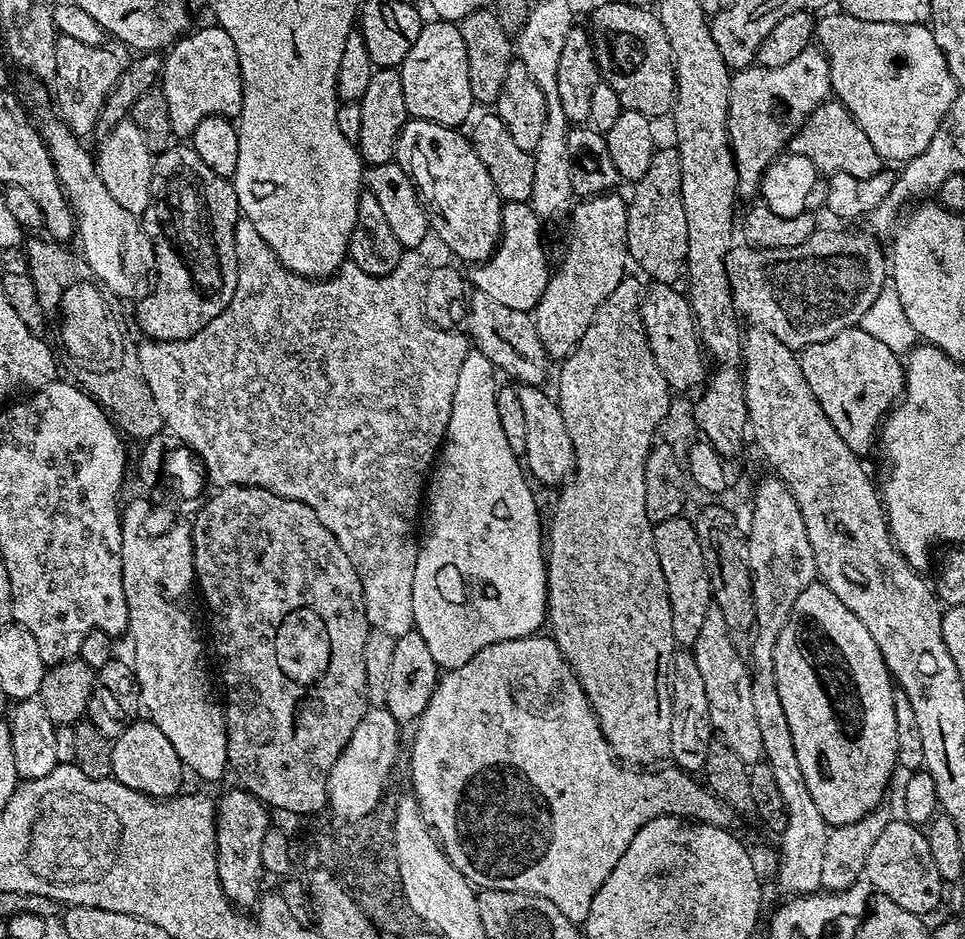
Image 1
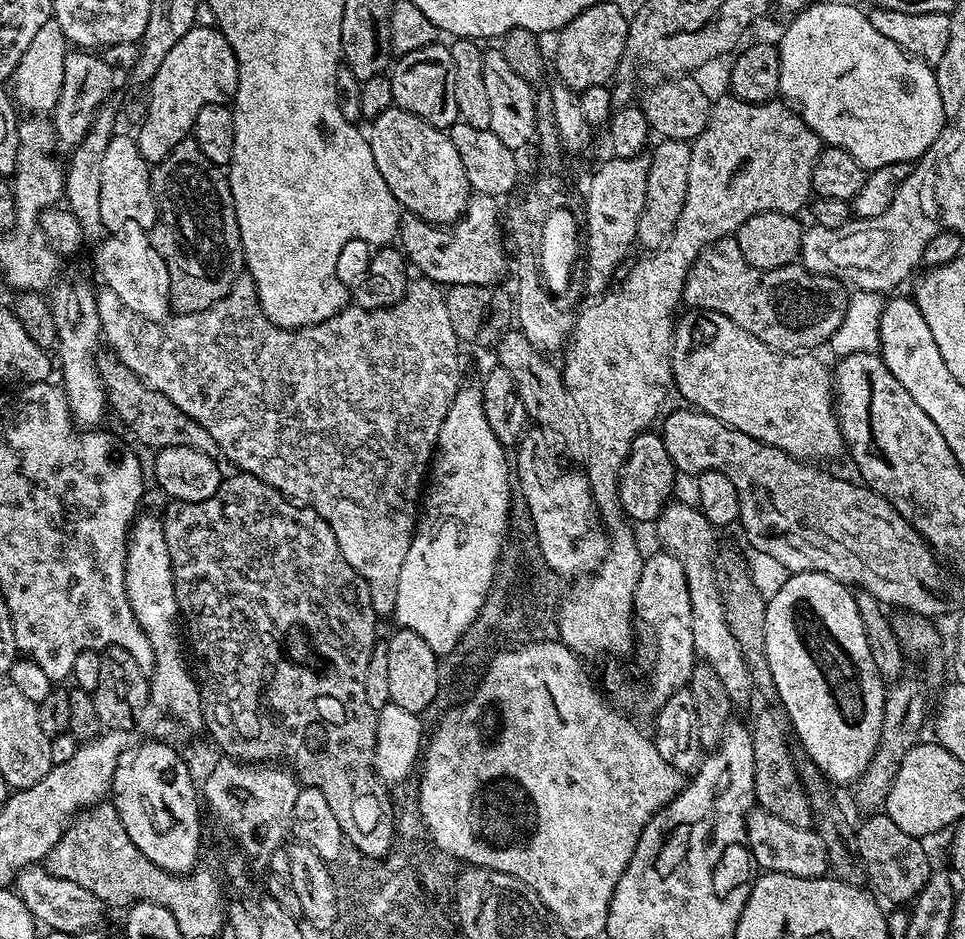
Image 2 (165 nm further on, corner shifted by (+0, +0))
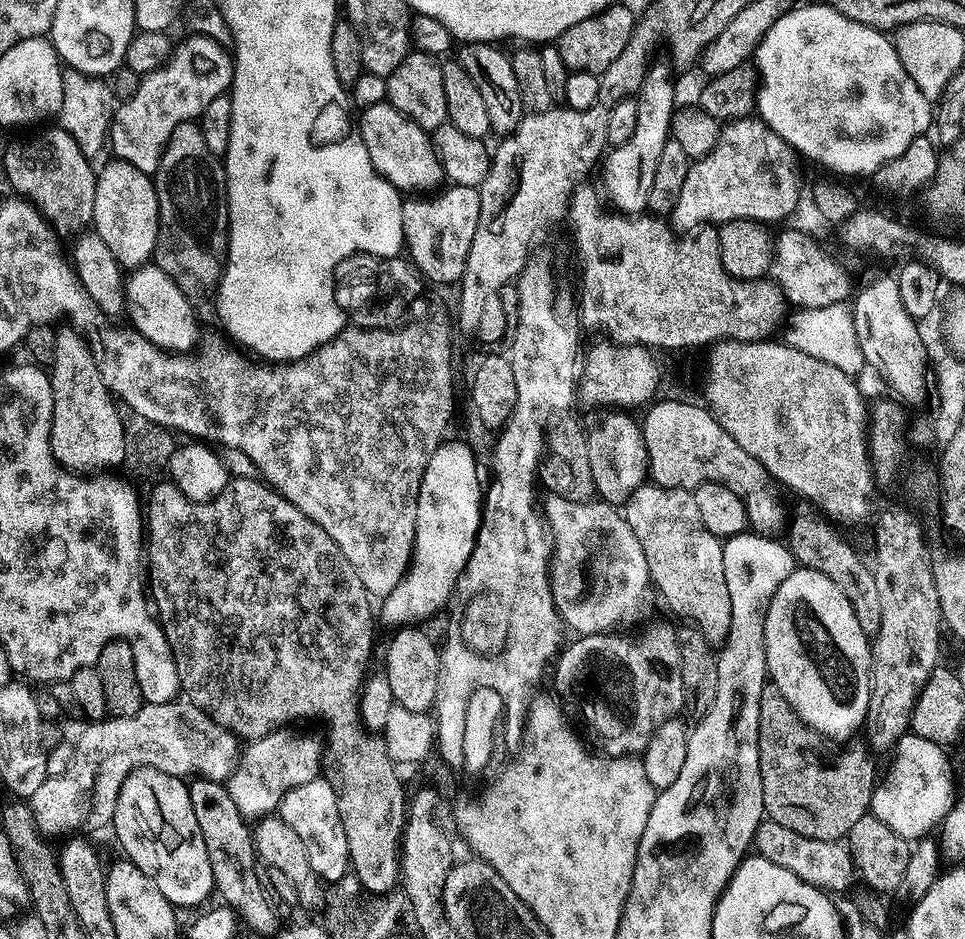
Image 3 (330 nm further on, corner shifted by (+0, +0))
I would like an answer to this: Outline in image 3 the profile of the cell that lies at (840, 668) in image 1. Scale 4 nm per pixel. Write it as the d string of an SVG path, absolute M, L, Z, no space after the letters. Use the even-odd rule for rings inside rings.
M800 566L778 586L766 614L765 660L771 683L786 694L786 702L794 706L800 717L825 738L847 738L865 723L872 690L870 636L858 626L846 594L826 574Z

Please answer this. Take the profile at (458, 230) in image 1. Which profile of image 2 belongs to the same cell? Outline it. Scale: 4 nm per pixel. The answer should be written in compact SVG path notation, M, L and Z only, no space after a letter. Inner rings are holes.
M395 106L386 109L382 115L371 121L369 128L372 129L367 129L366 135L370 150L374 154L374 162L378 166L378 174L386 178L386 186L390 186L401 209L404 212L412 212L429 224L437 226L455 224L468 209L468 197L473 195L473 191L467 182L466 171L449 133L430 126L422 118Z

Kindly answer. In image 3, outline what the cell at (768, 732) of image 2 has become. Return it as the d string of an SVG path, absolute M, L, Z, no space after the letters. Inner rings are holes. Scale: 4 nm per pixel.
M764 684L758 715L758 766L767 819L806 838L843 841L850 826L862 818L860 812L867 816L872 811L868 759L873 753L856 752L861 743L856 734L847 737L845 748L840 742L829 743L786 702L786 694L776 684Z

